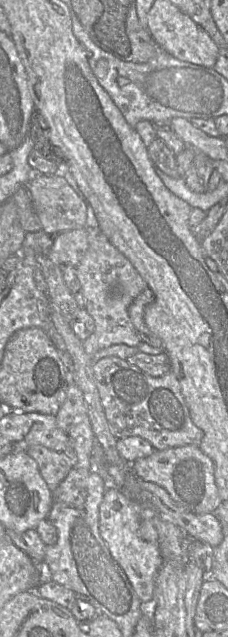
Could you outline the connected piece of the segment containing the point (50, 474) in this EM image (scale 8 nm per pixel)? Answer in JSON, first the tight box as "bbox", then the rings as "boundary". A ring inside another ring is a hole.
{"bbox":[26,445,75,492],"boundary":[[[33,445],[26,452],[36,461],[40,474],[51,492],[75,467],[71,453],[56,452],[42,445]]]}

